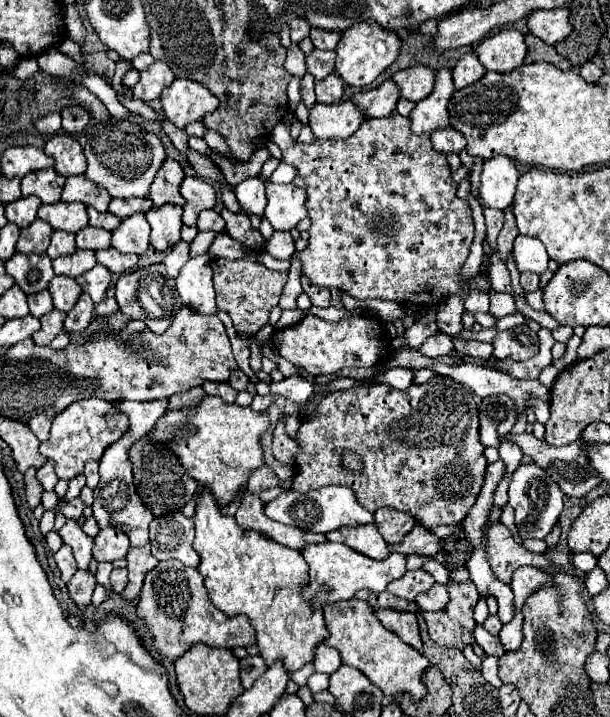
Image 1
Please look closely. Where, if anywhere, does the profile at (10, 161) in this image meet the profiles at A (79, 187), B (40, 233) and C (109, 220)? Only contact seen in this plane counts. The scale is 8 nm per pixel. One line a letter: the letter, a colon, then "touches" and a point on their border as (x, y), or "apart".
A: apart
B: apart
C: apart

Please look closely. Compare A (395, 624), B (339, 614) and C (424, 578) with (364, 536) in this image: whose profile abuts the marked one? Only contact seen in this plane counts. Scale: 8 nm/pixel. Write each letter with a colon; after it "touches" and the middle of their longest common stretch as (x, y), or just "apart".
A: apart
B: apart
C: apart

